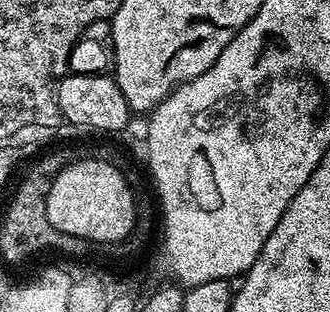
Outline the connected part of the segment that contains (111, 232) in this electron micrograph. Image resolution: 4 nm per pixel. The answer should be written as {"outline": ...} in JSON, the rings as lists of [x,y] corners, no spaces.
{"outline":[[[81,156],[51,178],[47,192],[47,220],[51,220],[51,224],[55,224],[59,232],[67,232],[67,236],[83,238],[90,244],[120,243],[129,238],[135,230],[138,203],[133,202],[133,196],[135,196],[135,190],[129,186],[125,175],[105,162],[104,157],[82,158]]]}

